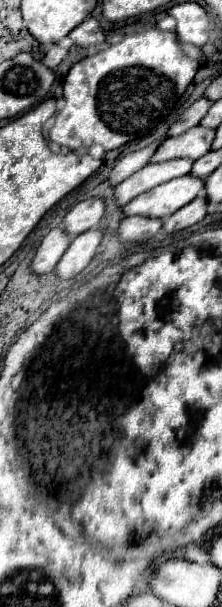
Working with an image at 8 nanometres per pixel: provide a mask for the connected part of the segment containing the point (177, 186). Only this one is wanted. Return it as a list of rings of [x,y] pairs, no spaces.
[[[189,174],[169,180],[161,186],[155,186],[149,192],[133,198],[125,208],[123,216],[147,216],[147,218],[167,218],[191,200],[199,196],[203,190],[203,180],[193,178]]]

